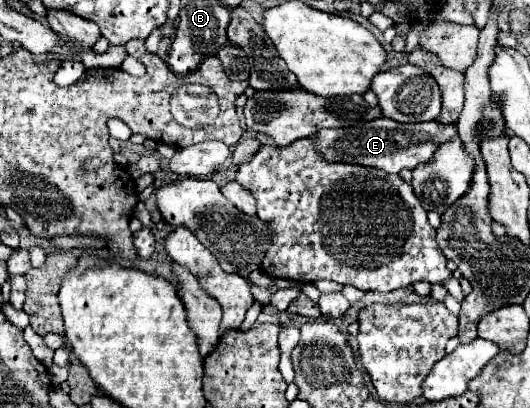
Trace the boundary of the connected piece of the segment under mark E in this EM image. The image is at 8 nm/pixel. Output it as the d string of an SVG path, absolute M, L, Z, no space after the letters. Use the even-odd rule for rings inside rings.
M380 117L360 127L318 131L316 135L312 135L312 139L316 139L316 151L320 151L320 155L324 155L324 159L328 161L374 167L386 173L400 173L402 169L414 169L418 163L426 163L432 157L432 153L438 149L438 145L454 135L458 135L456 125L440 125L434 121L404 125Z

